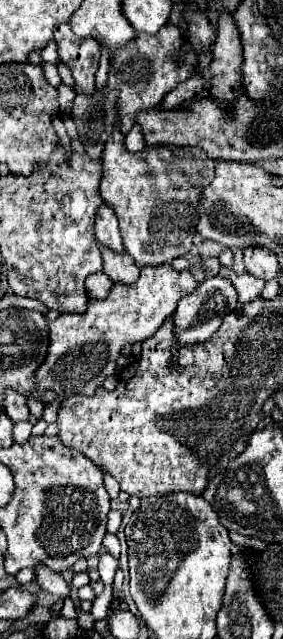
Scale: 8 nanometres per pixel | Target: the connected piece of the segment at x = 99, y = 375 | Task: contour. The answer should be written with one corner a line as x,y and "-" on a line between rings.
171,265
143,267
135,283
113,283
105,299
89,297
85,313
61,313
55,321
49,321
47,357
35,371
37,391
41,395
53,391
61,401
71,395
91,397
95,389
103,385
103,379
115,373
121,347
155,335
163,321
173,315
179,299
189,295
195,287
197,281
187,269
175,271

